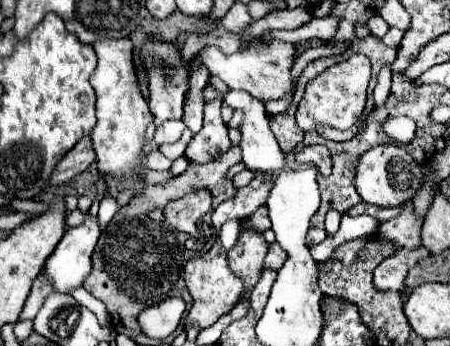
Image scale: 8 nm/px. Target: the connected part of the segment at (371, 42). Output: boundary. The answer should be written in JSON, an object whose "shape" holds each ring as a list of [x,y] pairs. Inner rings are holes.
{"shape":[[[367,36],[367,38],[355,40],[355,42],[351,44],[351,48],[339,56],[339,58],[341,57],[341,62],[355,54],[355,52],[365,54],[365,56],[371,60],[372,64],[371,79],[367,90],[367,104],[365,104],[364,111],[364,116],[367,116],[367,112],[371,112],[373,106],[375,106],[373,90],[377,84],[379,68],[381,68],[383,64],[393,64],[393,60],[395,60],[395,56],[397,56],[397,50],[385,46],[385,44],[383,44],[379,38],[375,38],[375,36]]]}

